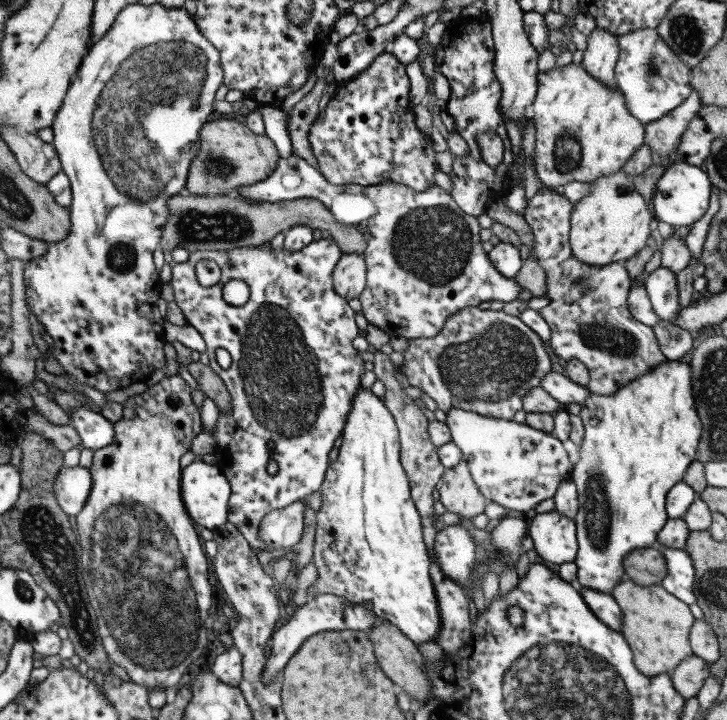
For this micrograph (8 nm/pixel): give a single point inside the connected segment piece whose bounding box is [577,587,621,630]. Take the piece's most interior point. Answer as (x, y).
(602, 605)

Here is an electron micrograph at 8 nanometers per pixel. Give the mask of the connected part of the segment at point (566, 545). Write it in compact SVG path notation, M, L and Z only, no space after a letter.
M555 510L536 514L529 524L528 539L533 543L532 557L547 566L575 561L575 522Z

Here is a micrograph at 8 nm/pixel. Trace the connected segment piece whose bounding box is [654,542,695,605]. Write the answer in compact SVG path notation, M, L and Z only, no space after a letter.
M657 542L654 546L661 553L661 556L665 558L665 567L669 571L660 582L663 590L687 605L693 604L695 597L692 593L692 586L695 571L693 571L689 555L684 549L670 549L668 546L659 545Z

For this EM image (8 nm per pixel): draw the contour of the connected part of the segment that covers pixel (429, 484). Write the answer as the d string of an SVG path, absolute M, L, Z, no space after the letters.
M379 350L373 351L373 364L372 372L375 374L375 378L380 380L385 387L383 404L385 408L390 412L393 417L394 423L398 430L399 441L399 458L401 466L405 471L406 477L410 486L410 498L413 501L417 513L421 515L421 531L423 534L423 543L428 550L428 555L436 556L435 551L431 548L433 545L433 537L435 537L436 530L433 526L433 517L436 517L433 511L433 488L436 488L440 482L441 475L444 471L444 466L438 461L433 443L429 440L427 434L427 423L429 422L423 415L421 408L417 407L412 401L411 397L408 397L401 391L401 384L395 381L393 377L393 371L403 374L401 367L395 367L391 361L389 361L388 355L381 353Z

